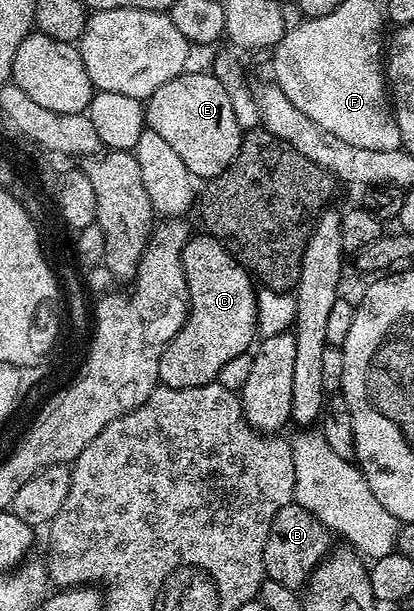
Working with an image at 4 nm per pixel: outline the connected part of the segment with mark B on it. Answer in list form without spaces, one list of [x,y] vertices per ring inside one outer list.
[[[296,503],[279,507],[279,511],[275,511],[275,519],[271,519],[271,531],[267,531],[267,547],[263,547],[266,578],[275,583],[283,583],[283,587],[300,590],[308,582],[317,564],[331,551],[329,540],[329,528],[315,519],[311,511]]]

